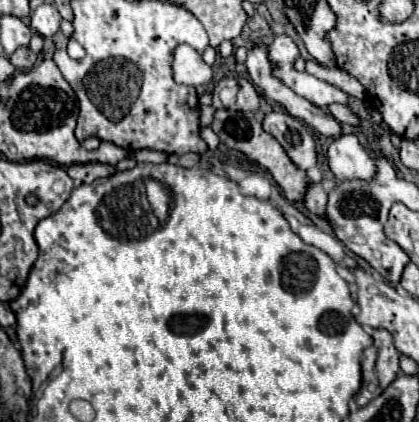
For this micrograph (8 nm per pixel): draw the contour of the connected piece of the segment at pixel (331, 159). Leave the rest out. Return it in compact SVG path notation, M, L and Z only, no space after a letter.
M342 135L328 147L328 163L338 181L344 179L372 179L376 163L360 145L356 135Z

